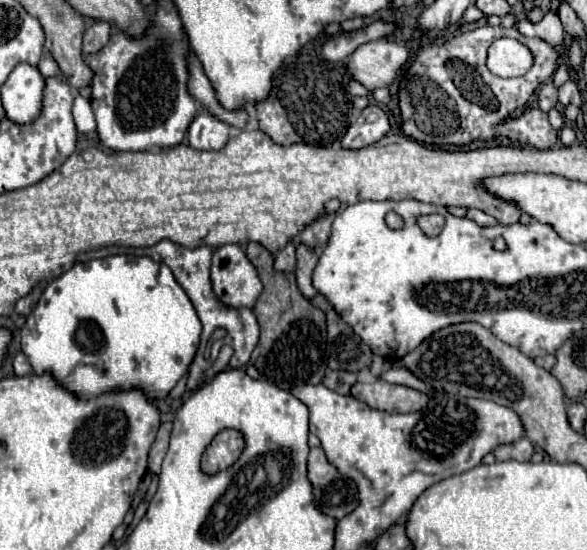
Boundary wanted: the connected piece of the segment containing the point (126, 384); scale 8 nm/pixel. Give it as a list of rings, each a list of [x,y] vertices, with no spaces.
[[[113,255],[77,263],[45,287],[37,307],[21,327],[21,351],[29,359],[35,375],[51,373],[63,389],[79,399],[141,389],[149,401],[157,401],[167,397],[189,371],[199,337],[201,321],[165,263],[155,263],[151,257]]]

